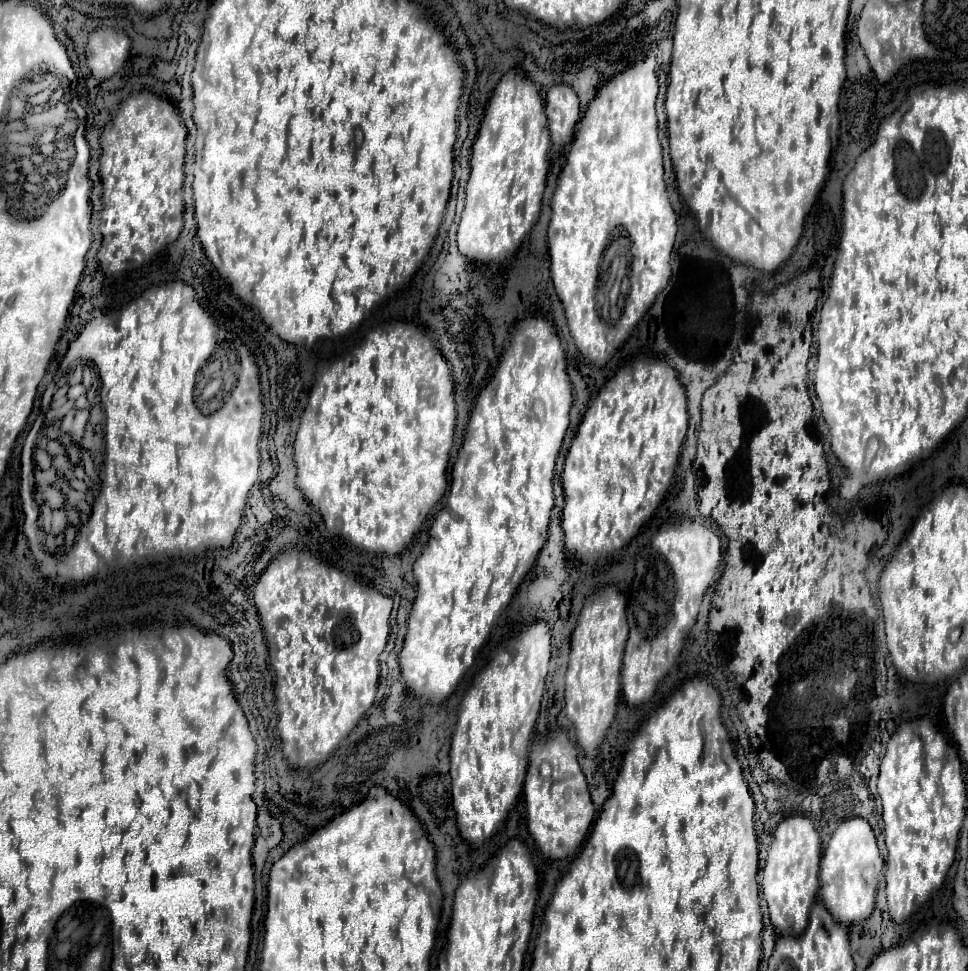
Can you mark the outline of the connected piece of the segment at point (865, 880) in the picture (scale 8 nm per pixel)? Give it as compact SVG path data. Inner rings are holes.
M864 818L844 820L832 834L820 864L820 894L822 902L832 912L832 918L846 928L854 922L866 920L876 902L876 886L880 880L884 860L878 852L874 832Z

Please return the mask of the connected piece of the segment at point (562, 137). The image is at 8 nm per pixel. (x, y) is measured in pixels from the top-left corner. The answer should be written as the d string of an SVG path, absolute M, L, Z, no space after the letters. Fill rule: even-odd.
M556 84L548 90L546 118L552 138L552 150L560 154L574 140L574 130L582 118L580 100L570 86Z

